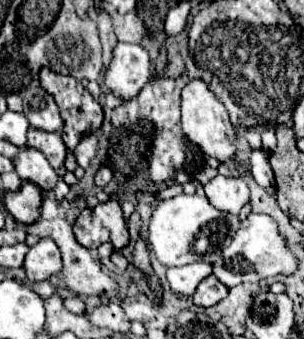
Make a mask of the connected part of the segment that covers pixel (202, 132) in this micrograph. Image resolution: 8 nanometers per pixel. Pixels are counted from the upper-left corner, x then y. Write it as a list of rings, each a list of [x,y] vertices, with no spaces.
[[[192,79],[182,89],[182,131],[208,157],[216,157],[222,163],[232,159],[236,153],[236,147],[234,147],[236,131],[230,123],[230,115],[228,115],[226,107],[220,103],[220,99],[216,99],[216,95],[212,95],[210,87],[200,79]]]

